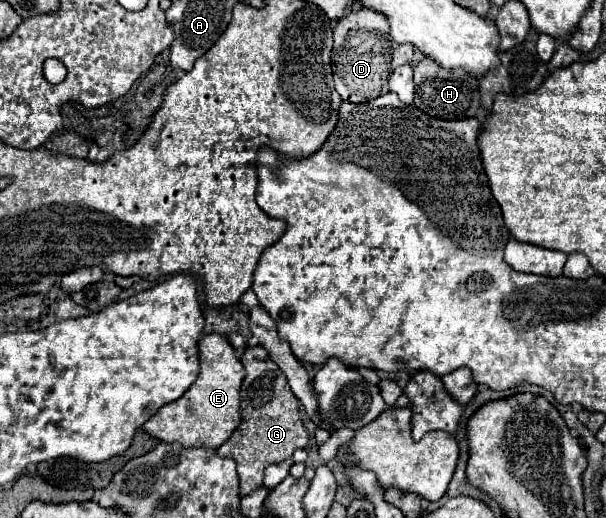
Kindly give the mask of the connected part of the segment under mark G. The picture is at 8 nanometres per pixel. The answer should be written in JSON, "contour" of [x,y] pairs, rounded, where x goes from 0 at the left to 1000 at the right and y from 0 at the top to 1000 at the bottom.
{"contour":[[[411,668],[398,687],[398,703],[408,718],[398,741],[398,819],[381,846],[358,865],[358,880],[388,888],[398,938],[394,958],[401,961],[434,938],[434,907],[441,900],[460,896],[480,884],[490,865],[507,861],[507,830],[493,807],[493,772],[480,757],[470,722],[441,691],[437,676]]]}

